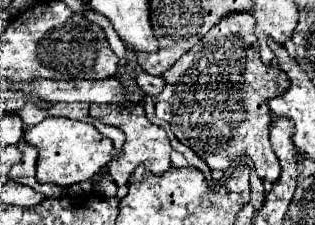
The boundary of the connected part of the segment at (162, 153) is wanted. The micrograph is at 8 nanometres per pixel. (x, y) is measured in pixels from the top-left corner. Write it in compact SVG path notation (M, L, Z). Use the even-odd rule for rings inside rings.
M129 102L129 104L91 104L89 116L99 118L103 124L111 124L111 126L121 128L125 132L125 136L127 136L125 146L123 146L123 154L115 156L109 162L109 174L117 182L117 186L127 186L129 176L133 174L133 170L139 164L143 164L153 174L161 174L161 172L167 172L171 168L169 154L171 154L173 148L169 144L167 132L161 126L155 126L155 124L151 124L147 120L145 110L143 110L141 104L133 104L133 102Z

